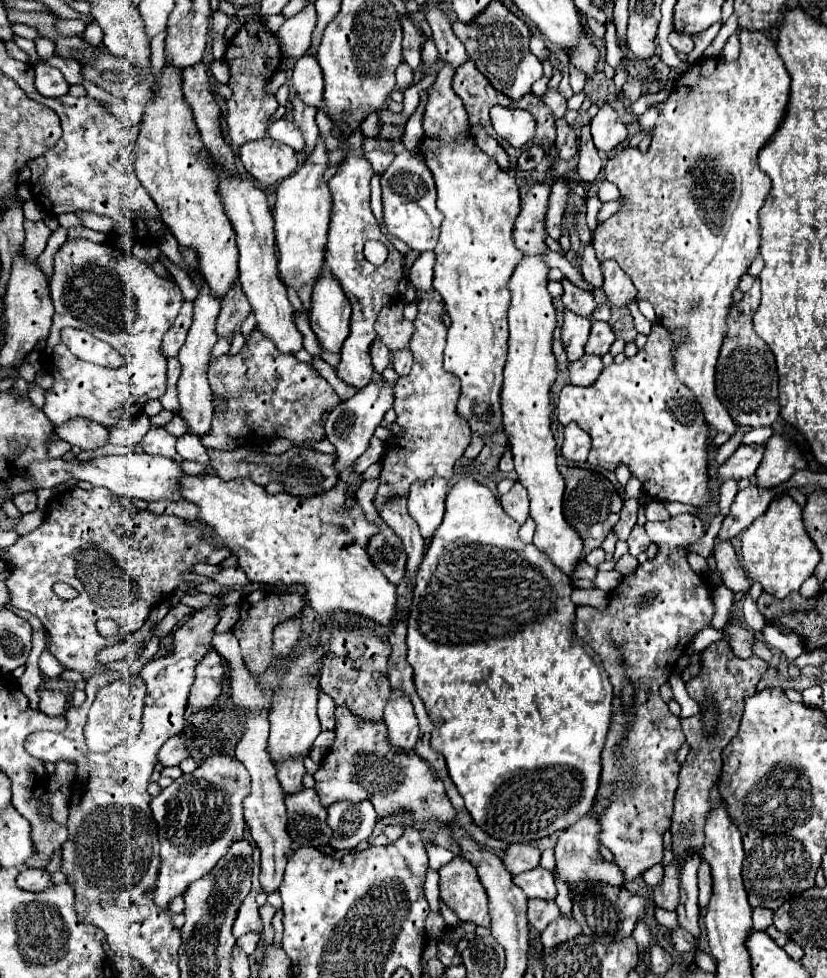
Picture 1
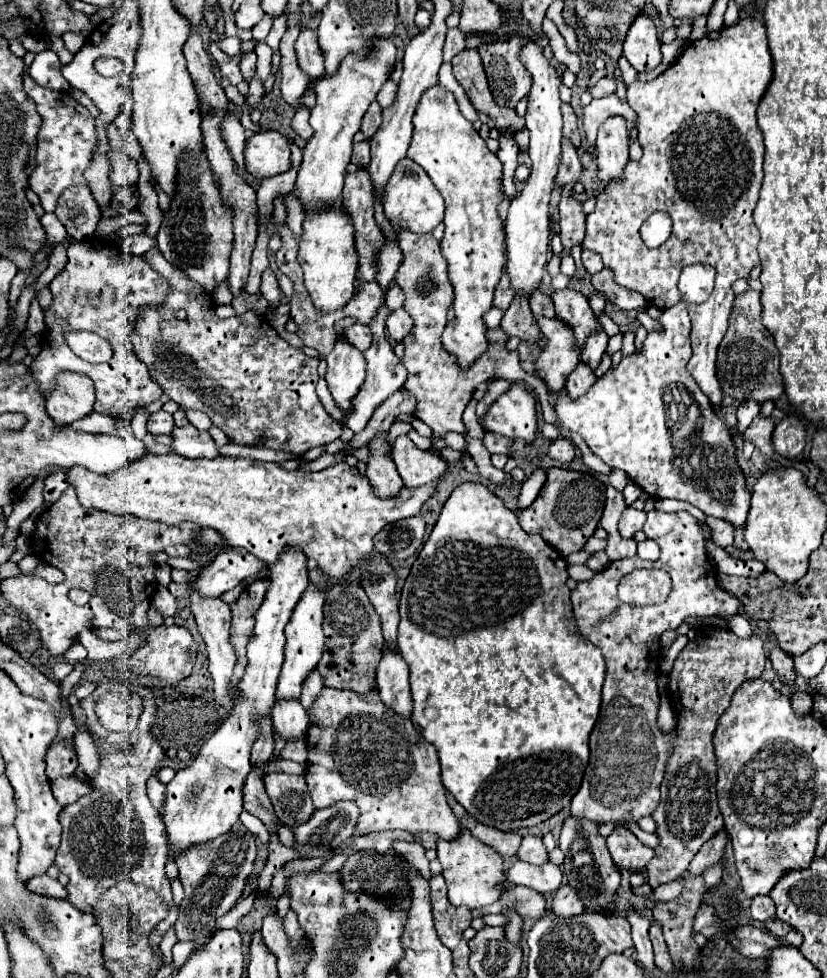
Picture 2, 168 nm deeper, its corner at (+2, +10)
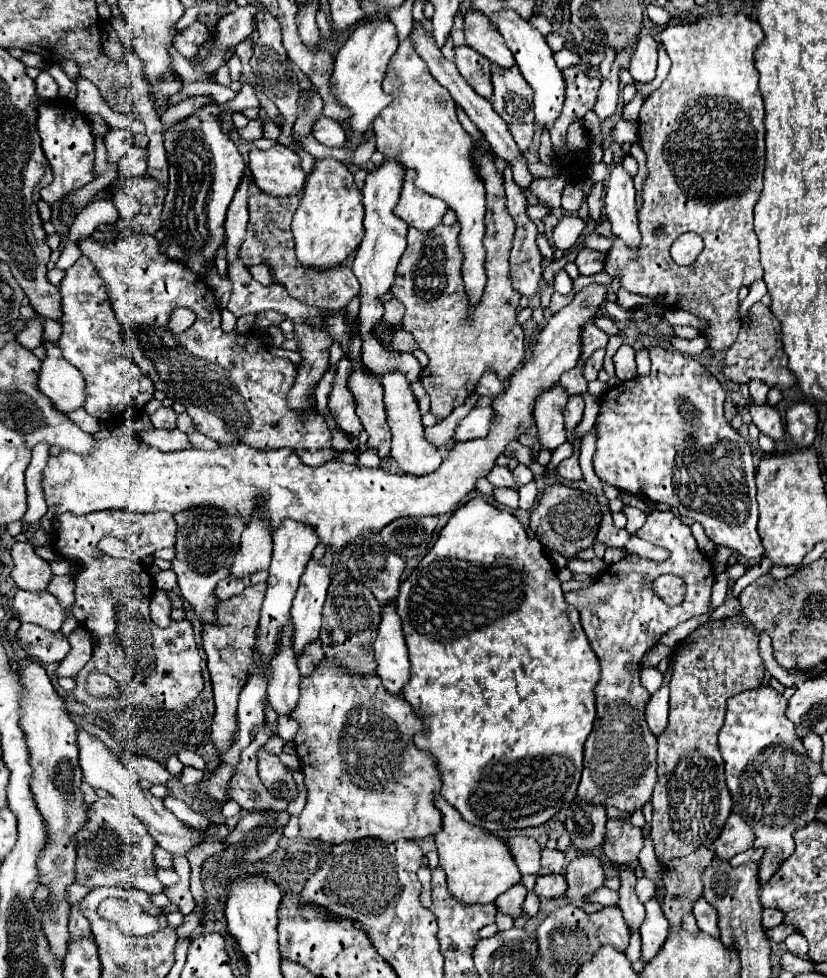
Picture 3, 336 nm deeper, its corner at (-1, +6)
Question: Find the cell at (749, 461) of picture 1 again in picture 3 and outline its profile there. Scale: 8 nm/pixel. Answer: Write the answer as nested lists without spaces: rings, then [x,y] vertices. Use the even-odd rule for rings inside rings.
[[[750,404],[748,410],[752,414],[754,424],[760,428],[762,434],[770,436],[772,440],[780,440],[784,436],[784,426],[782,426],[782,420],[780,420],[780,414],[776,408],[772,408],[768,404],[764,404],[764,406]]]

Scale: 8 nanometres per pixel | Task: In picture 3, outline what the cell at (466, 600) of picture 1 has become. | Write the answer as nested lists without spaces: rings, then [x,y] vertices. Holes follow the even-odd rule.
[[[472,498],[450,516],[448,524],[440,530],[440,536],[432,550],[422,558],[420,566],[408,576],[408,580],[402,582],[400,594],[396,598],[396,610],[402,618],[404,638],[412,662],[410,682],[404,686],[402,696],[424,722],[424,738],[414,738],[414,742],[418,748],[432,752],[432,756],[436,758],[436,764],[442,770],[444,784],[440,794],[462,814],[466,822],[482,826],[490,832],[530,828],[548,822],[562,806],[570,804],[576,798],[582,774],[584,742],[592,732],[596,718],[594,688],[600,680],[600,664],[580,626],[578,612],[564,600],[558,570],[548,558],[544,546],[526,534],[512,512],[500,510],[484,498]]]

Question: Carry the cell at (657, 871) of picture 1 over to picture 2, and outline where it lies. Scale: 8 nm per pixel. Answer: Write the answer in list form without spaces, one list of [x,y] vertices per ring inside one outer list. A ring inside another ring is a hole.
[[[619,826],[607,836],[607,848],[611,852],[613,862],[619,868],[637,872],[639,868],[645,868],[647,862],[653,856],[653,848],[641,844],[627,828]]]

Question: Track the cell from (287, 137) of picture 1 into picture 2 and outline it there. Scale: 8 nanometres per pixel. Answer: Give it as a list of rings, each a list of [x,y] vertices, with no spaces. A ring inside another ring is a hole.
[[[299,108],[293,116],[293,122],[291,122],[295,134],[299,134],[301,138],[309,140],[313,136],[313,128],[309,124],[309,108]]]

